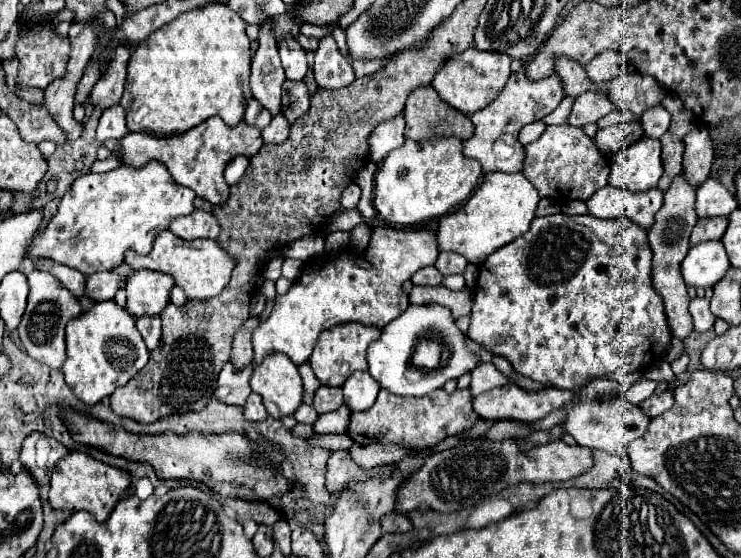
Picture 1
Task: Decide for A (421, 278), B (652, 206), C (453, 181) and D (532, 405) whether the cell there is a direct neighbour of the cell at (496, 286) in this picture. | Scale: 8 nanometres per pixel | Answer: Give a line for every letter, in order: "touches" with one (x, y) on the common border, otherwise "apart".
A: apart
B: touches (618, 217)
C: apart
D: touches (564, 388)

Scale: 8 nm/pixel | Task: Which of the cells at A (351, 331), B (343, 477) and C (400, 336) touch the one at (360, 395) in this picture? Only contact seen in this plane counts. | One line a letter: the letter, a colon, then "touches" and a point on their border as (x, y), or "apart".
A: touches (351, 374)
B: apart
C: touches (374, 378)

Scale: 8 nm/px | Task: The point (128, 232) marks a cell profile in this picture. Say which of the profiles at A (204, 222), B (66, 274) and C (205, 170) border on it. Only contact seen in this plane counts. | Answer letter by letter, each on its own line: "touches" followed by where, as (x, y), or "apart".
A: touches (180, 215)
B: touches (62, 264)
C: touches (168, 171)

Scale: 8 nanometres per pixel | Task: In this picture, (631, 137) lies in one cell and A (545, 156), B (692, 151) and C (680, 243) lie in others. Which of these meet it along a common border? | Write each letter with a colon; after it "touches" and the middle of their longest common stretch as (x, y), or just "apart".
A: touches (600, 150)
B: apart
C: apart

